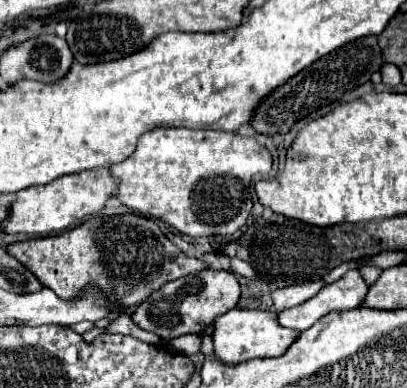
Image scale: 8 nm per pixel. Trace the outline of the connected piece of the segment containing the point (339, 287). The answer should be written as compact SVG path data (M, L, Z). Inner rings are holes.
M349 270L337 282L323 286L321 292L311 300L283 310L279 314L279 324L303 332L333 310L347 310L353 308L353 304L361 304L367 288L369 286L363 282L361 274L357 270Z

